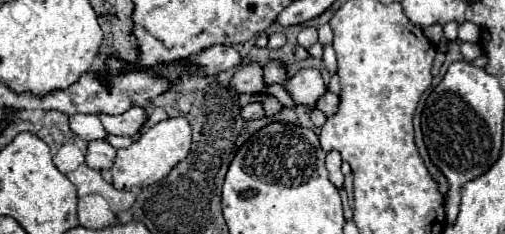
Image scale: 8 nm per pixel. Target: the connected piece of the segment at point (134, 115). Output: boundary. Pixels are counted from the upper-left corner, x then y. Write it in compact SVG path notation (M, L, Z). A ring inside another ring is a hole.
M135 105L135 107L127 109L121 115L105 115L105 113L99 113L97 117L101 119L101 123L103 123L103 127L105 127L107 133L121 135L121 137L131 137L145 123L147 111L141 109L139 105Z

